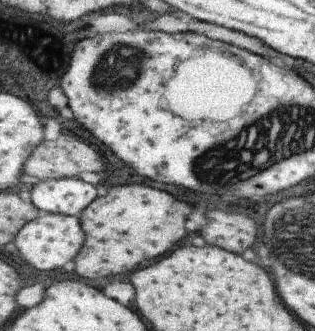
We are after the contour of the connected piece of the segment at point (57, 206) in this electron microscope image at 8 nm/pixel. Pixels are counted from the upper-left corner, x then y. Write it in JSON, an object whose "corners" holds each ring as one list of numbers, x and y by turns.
{"corners":[[79,177,40,180,32,188,32,203,41,212,78,215,97,200,97,188]]}

